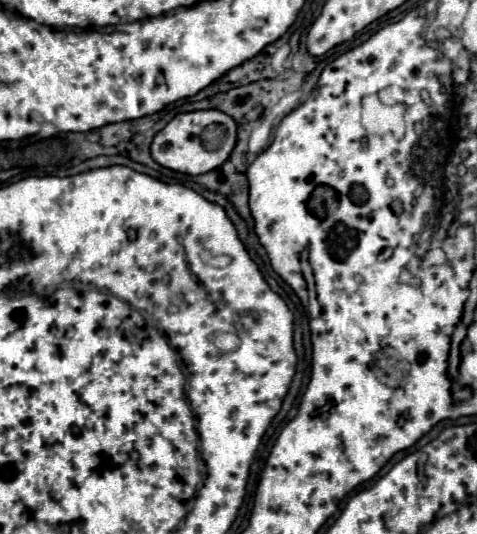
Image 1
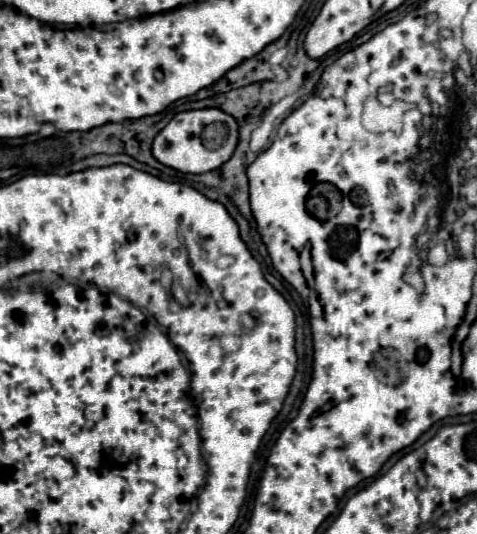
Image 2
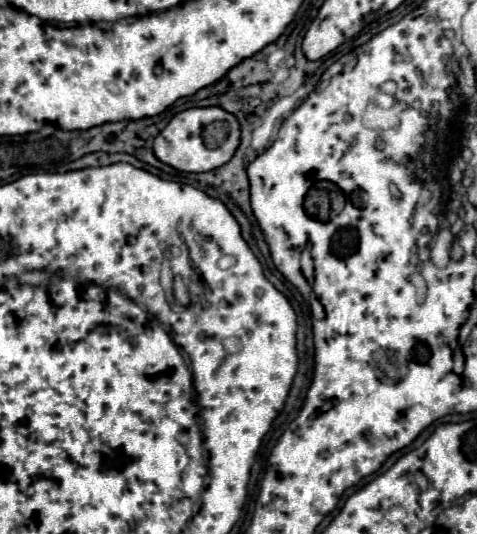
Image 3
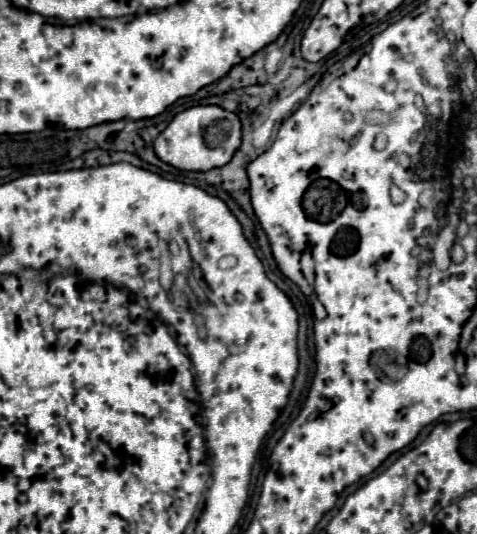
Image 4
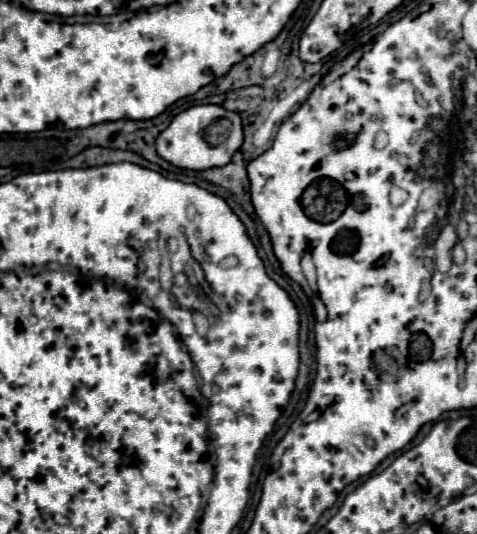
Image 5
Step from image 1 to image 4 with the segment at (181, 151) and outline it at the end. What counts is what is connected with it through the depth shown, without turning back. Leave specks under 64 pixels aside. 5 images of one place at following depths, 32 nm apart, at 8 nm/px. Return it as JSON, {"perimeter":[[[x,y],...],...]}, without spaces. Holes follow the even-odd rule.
{"perimeter":[[[192,106],[174,116],[168,128],[154,140],[154,150],[160,160],[180,170],[206,172],[230,162],[242,144],[240,118],[220,106]]]}

